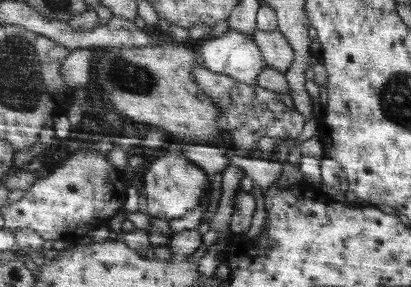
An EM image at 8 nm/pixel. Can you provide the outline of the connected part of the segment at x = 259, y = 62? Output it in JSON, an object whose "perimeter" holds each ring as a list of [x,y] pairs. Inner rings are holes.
{"perimeter":[[[239,31],[205,38],[199,52],[205,68],[222,72],[243,84],[258,84],[266,63],[254,39]]]}

